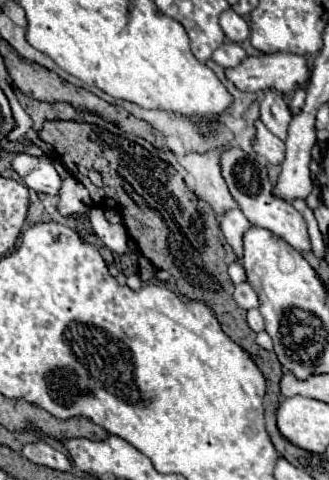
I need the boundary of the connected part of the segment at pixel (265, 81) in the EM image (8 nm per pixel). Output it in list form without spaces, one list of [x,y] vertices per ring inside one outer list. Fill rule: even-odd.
[[[272,53],[246,57],[244,65],[228,69],[226,75],[240,91],[264,91],[274,87],[274,91],[292,93],[310,79],[310,69],[302,55]]]

